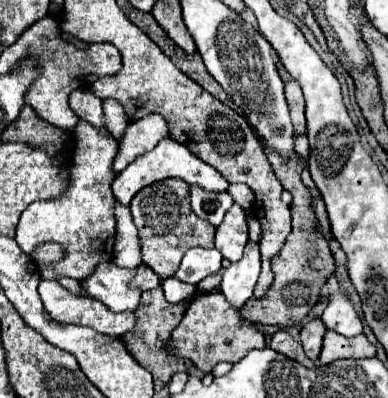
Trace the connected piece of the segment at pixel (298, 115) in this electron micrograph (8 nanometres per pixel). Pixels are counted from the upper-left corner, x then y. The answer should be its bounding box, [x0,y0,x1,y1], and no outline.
[285,81,307,133]

